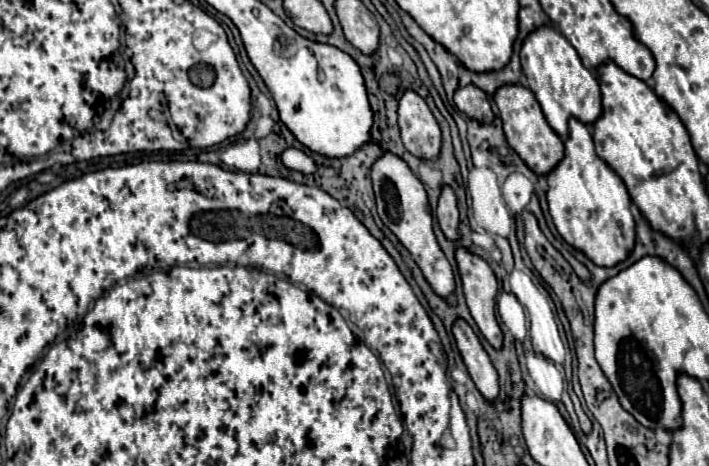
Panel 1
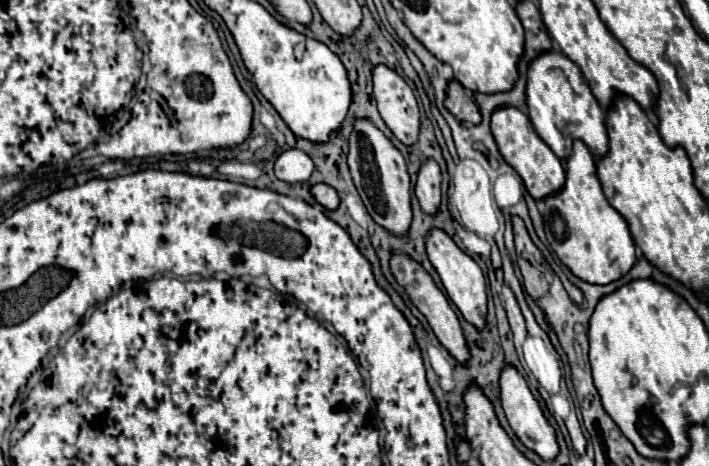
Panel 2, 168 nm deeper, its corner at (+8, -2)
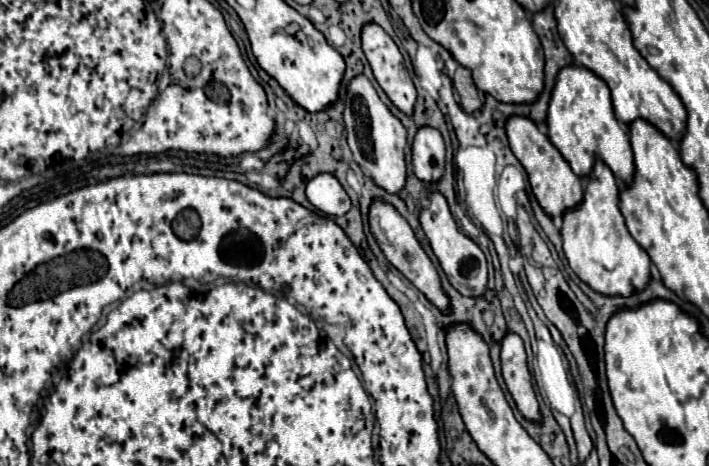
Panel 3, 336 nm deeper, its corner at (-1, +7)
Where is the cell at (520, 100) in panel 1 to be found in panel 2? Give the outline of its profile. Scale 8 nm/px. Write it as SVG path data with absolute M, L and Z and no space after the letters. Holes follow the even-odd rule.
M511 106L495 110L491 116L491 132L495 136L495 142L499 146L501 156L523 178L523 184L525 184L527 192L531 194L531 198L545 200L547 196L551 196L551 192L555 192L555 188L559 188L559 184L563 184L561 160L537 136L537 132L533 130L533 126L531 126L531 122L523 110L511 108Z

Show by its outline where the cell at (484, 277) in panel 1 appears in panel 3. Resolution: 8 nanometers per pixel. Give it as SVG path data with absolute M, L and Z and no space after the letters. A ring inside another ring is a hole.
M432 191L430 199L432 199L432 205L430 205L430 209L422 211L420 223L422 223L422 229L430 241L430 247L434 251L434 255L438 257L448 281L452 283L454 289L458 289L466 297L484 295L488 289L488 269L486 269L486 257L484 257L482 249L470 237L466 237L458 231L458 225L448 209L444 195L440 195L438 191Z

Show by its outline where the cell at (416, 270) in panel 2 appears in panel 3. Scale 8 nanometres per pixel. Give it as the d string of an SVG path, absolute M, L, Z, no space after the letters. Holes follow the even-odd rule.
M372 201L370 205L370 215L368 215L368 223L370 223L370 231L376 237L380 249L384 251L386 259L420 291L428 297L428 301L432 305L436 305L442 313L450 313L450 299L442 287L440 275L436 271L436 267L432 265L430 257L424 253L424 249L420 247L418 239L414 237L412 227L406 223L406 219L388 203L382 201Z

